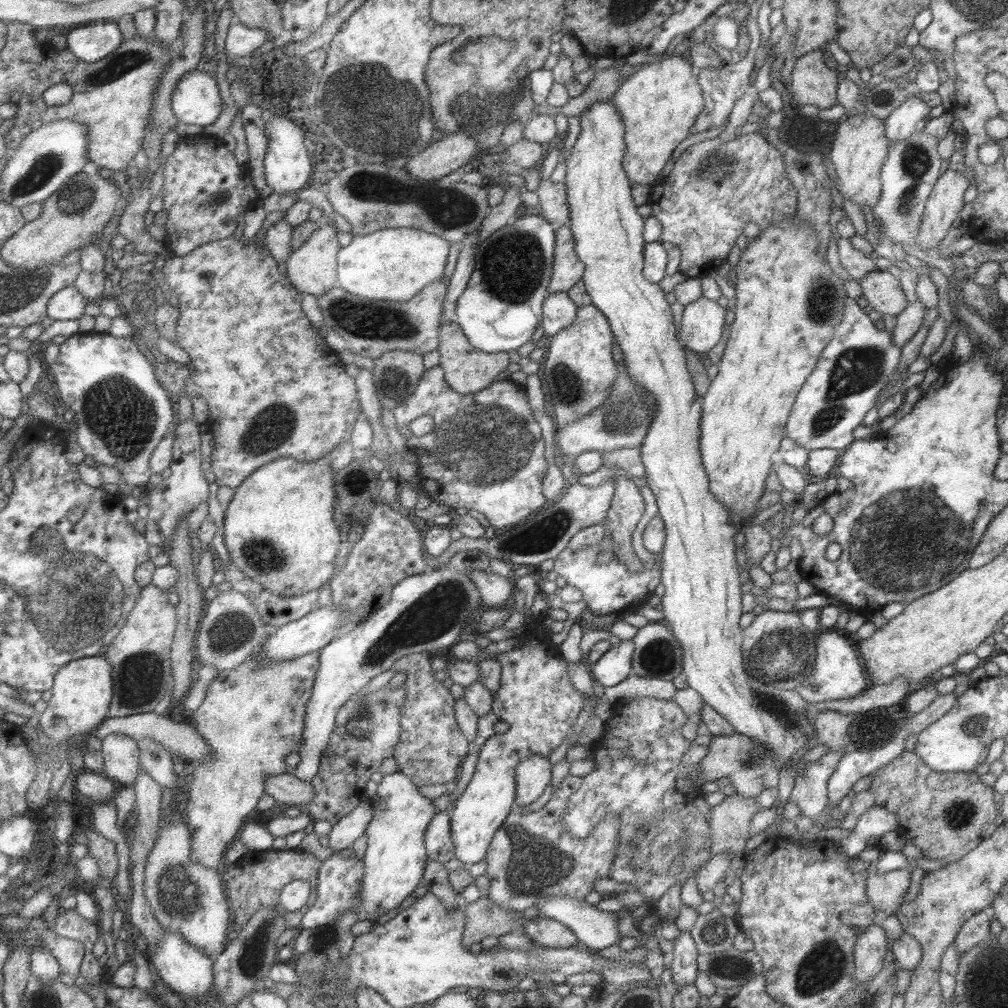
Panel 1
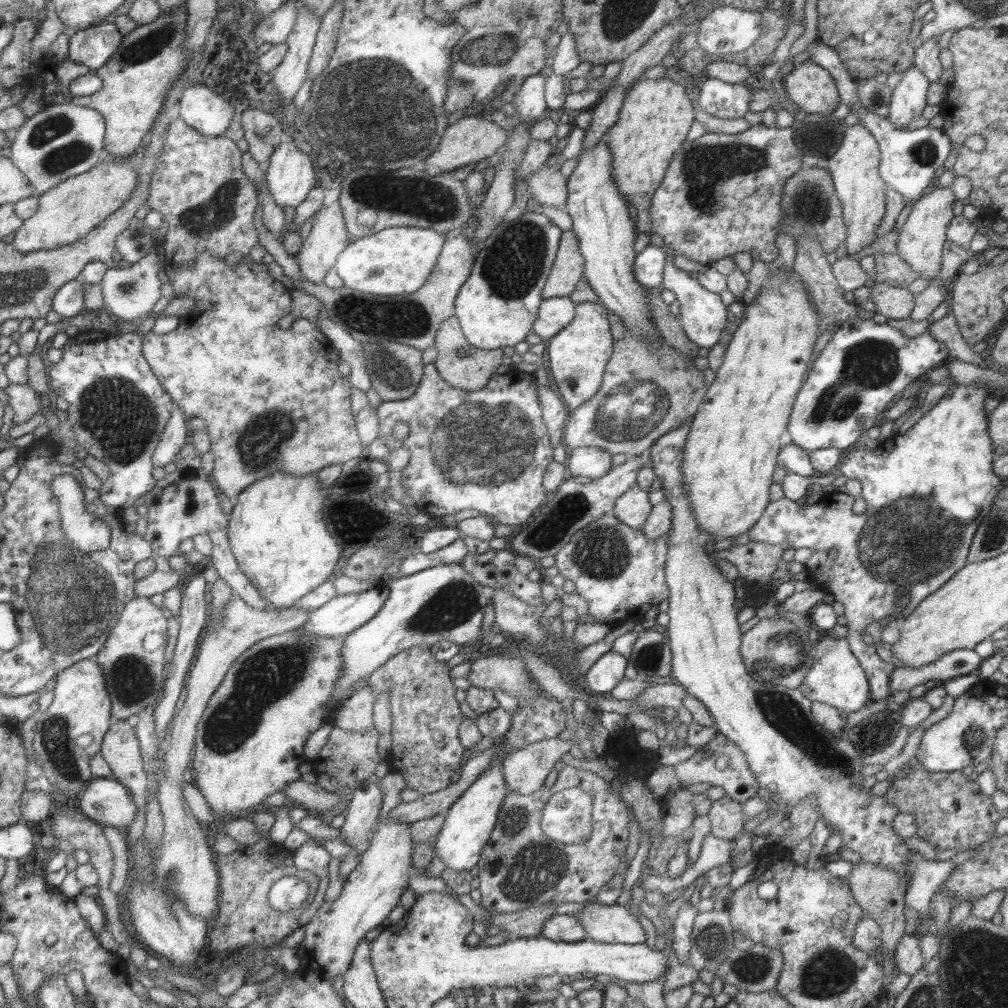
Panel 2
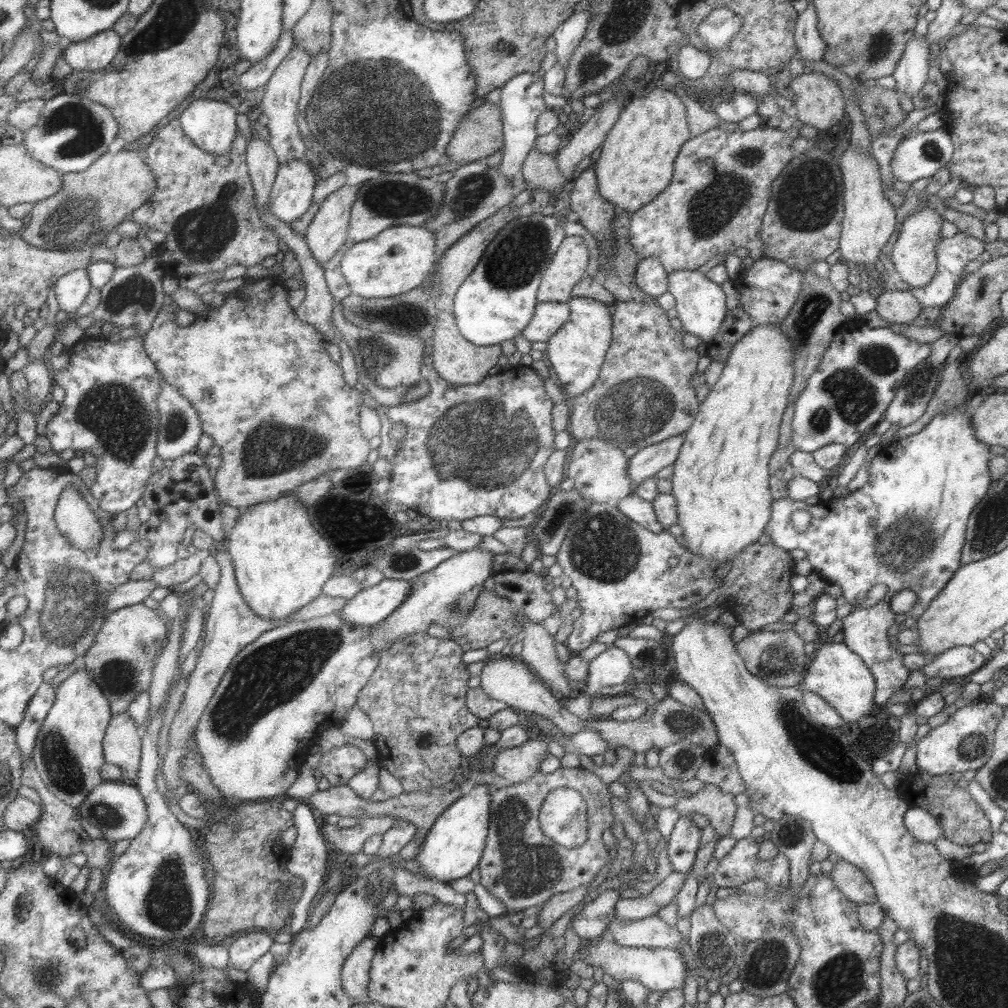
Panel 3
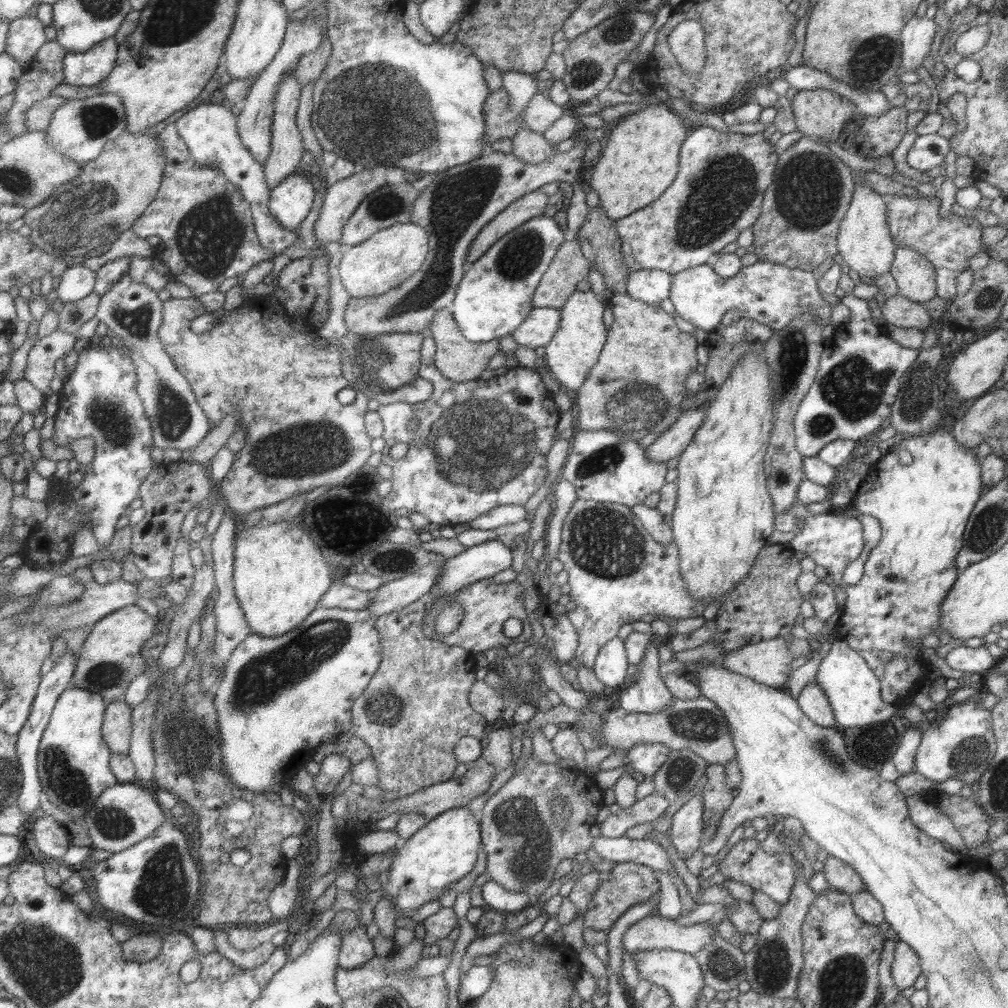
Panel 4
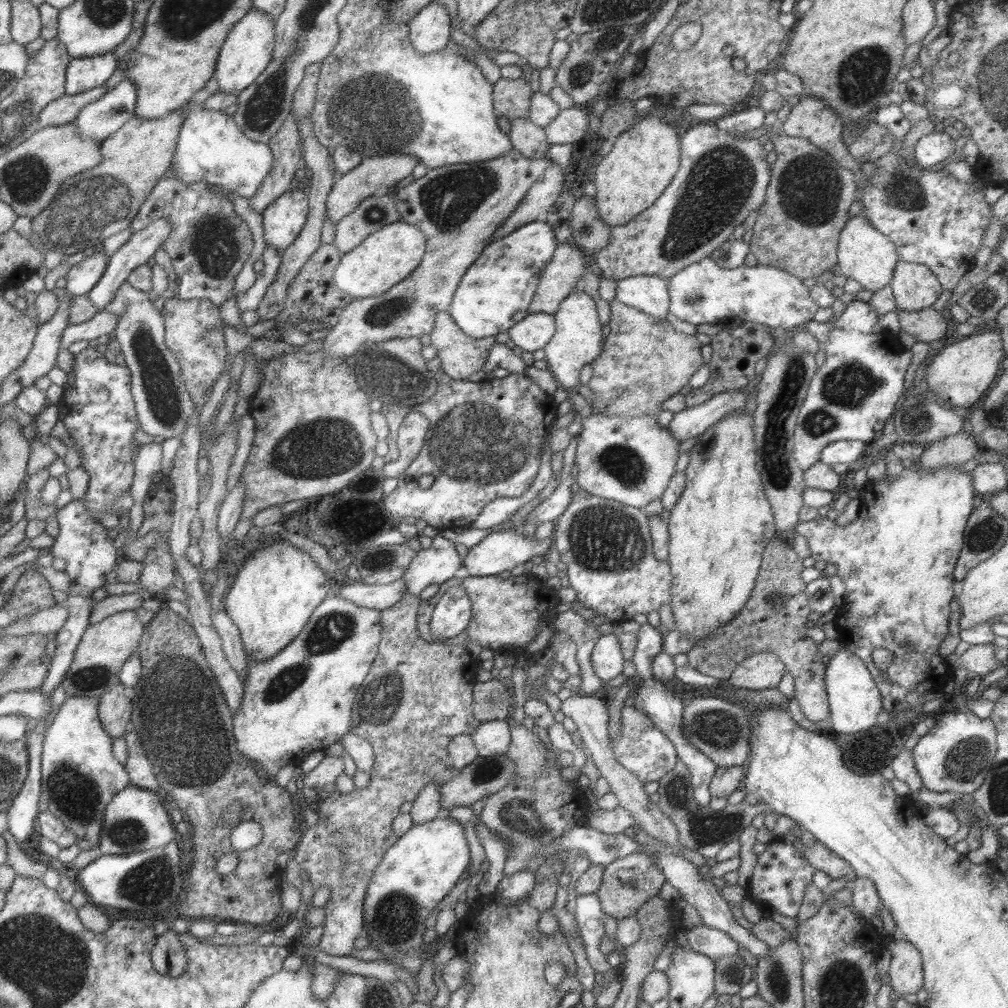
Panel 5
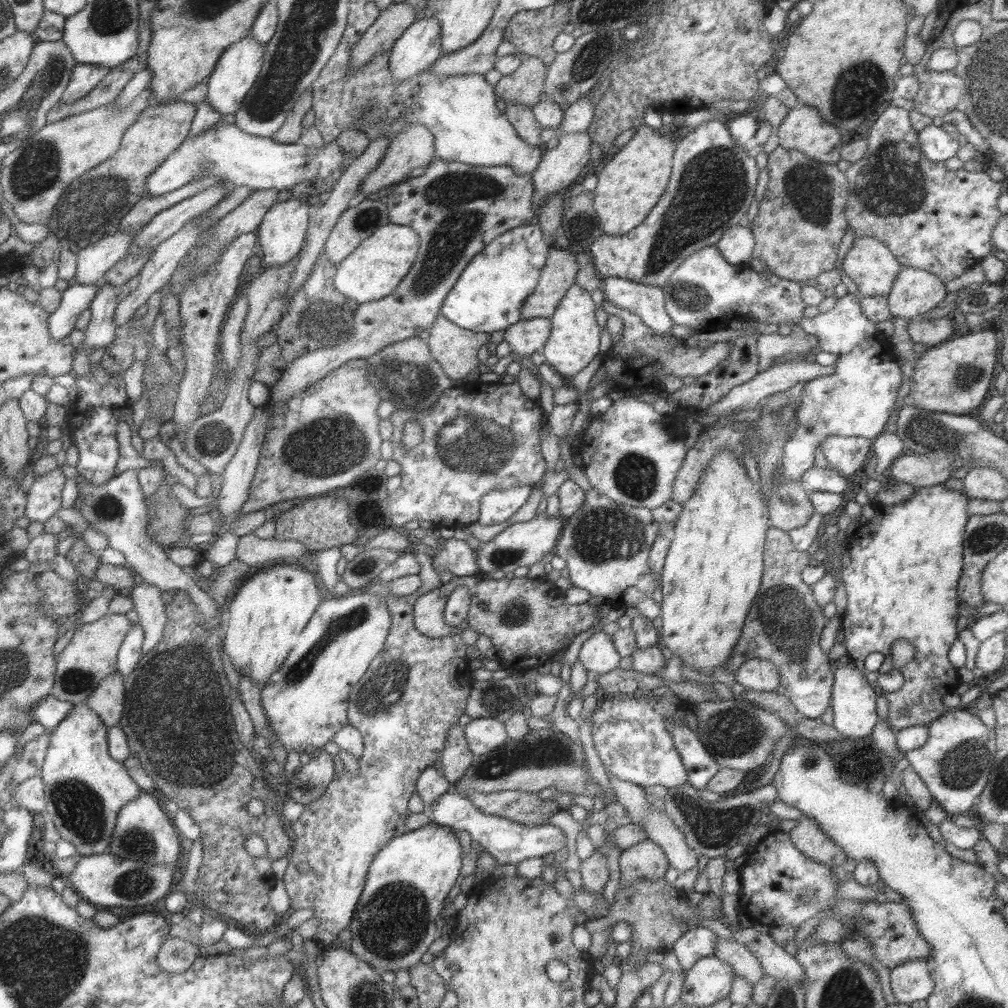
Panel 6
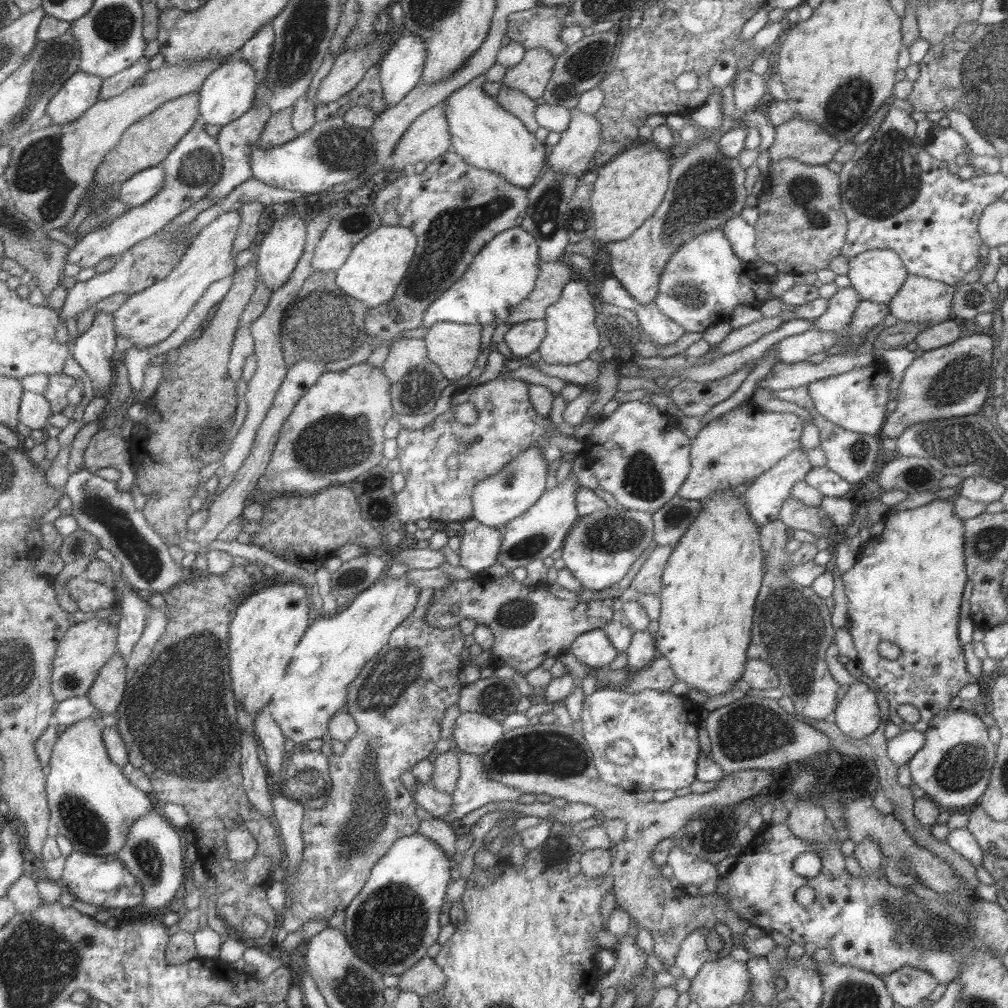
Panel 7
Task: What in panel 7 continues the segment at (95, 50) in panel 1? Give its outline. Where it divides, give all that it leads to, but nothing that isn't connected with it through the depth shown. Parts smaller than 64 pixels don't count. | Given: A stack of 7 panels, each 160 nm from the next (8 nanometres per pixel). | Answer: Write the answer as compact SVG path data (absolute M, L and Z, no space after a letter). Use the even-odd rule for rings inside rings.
M77 71L65 87L52 98L47 113L54 116L54 123L73 123L98 102L101 87L101 77Z

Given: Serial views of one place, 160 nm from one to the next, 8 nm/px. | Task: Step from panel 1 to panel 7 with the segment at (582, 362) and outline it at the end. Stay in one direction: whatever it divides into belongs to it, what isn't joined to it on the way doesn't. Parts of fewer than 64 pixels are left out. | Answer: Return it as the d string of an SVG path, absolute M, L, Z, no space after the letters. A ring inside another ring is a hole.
M571 278L561 290L561 296L547 307L544 321L546 333L538 346L540 359L547 364L577 364L589 356L599 344L599 333L595 327L595 297L590 285Z

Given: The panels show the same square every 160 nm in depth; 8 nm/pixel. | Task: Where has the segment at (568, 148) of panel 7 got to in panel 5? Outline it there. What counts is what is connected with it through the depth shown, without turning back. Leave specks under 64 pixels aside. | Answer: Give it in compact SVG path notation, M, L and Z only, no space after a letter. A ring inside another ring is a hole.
M546 156L546 158L550 160L550 164L548 164L548 167L545 169L545 172L527 189L525 196L523 196L523 198L517 203L517 206L513 208L513 210L511 211L511 214L502 222L501 226L499 226L499 228L493 231L493 234L491 234L490 239L488 240L489 243L493 242L494 240L497 240L500 237L507 236L507 233L513 232L513 230L515 230L516 228L519 228L520 226L523 226L523 224L527 224L533 221L546 222L546 217L545 217L546 212L549 210L549 208L551 208L551 205L558 199L559 193L564 190L564 186L562 186L564 184L563 182L564 169L559 169L559 167L557 167L557 164L554 161L552 161L550 158L548 158L548 156Z

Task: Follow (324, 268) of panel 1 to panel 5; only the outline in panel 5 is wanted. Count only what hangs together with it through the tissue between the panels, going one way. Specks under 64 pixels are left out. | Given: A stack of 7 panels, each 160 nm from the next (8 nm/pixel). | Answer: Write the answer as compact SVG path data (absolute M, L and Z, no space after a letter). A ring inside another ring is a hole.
M387 153L372 158L363 157L358 165L344 172L342 177L333 183L331 190L329 190L326 198L325 214L329 218L329 222L333 224L339 222L343 216L347 216L352 210L355 210L364 198L371 196L376 188L381 186L390 187L403 180L405 176L409 176L413 172L413 167L418 163L415 157L401 155L401 153Z

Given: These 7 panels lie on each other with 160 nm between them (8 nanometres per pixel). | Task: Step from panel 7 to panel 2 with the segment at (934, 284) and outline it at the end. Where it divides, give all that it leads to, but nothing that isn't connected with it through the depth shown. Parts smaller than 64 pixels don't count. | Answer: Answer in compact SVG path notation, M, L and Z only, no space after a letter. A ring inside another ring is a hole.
M933 187L928 189L919 199L915 200L905 223L898 233L897 254L914 271L917 271L919 278L933 280L940 271L941 246L945 240L945 229L952 217L953 202L955 196L951 187Z

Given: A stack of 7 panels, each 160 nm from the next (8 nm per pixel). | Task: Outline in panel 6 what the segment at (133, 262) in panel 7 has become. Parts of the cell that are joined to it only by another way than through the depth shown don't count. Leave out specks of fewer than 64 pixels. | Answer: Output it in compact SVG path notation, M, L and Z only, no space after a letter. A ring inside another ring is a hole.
M102 282L97 285L75 284L63 292L60 307L50 316L50 333L53 340L60 341L71 336L71 332L76 329L77 316L90 306L99 288L103 288Z

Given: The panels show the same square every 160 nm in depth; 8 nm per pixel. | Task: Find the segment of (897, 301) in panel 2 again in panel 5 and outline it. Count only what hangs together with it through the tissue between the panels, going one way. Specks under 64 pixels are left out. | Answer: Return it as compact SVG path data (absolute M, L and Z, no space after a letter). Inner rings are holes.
M931 307L911 312L896 308L893 312L898 318L900 330L914 336L916 341L929 343L945 334L947 323L944 312Z

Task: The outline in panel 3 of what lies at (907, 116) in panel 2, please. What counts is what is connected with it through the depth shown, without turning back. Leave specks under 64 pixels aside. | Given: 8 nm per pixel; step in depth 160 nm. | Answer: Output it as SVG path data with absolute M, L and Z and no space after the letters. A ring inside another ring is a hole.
M913 34L907 41L895 71L891 74L895 81L894 90L899 95L903 94L911 99L928 82L929 52L929 43L925 36L918 39Z

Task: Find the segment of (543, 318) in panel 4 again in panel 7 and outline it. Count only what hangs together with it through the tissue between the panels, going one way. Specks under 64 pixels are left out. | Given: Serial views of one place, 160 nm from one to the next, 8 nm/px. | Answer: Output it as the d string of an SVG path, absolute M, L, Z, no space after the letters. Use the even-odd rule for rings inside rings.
M526 320L511 325L504 334L502 348L506 354L525 359L530 352L538 350L545 333L544 320Z

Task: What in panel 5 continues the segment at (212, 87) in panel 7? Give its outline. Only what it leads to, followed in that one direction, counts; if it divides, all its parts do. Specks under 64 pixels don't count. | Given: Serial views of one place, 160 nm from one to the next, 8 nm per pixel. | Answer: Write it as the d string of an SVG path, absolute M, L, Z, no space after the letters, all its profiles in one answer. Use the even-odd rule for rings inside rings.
M251 8L227 34L218 54L213 78L216 79L219 91L238 93L248 87L261 75L271 61L275 41L274 20L267 14Z

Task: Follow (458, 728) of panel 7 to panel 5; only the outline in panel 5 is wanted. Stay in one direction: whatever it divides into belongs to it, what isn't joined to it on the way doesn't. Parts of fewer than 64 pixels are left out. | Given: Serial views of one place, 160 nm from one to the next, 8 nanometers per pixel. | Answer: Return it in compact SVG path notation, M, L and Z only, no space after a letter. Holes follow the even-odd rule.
M508 719L481 722L470 737L479 755L499 757L506 752L510 743Z

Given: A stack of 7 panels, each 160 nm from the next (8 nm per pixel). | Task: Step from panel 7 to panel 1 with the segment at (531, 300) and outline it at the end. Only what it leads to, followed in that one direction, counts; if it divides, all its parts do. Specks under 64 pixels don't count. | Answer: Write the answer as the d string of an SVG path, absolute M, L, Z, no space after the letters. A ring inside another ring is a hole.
M567 225L554 226L554 253L548 293L565 292L582 280L584 264L574 251L572 232Z

